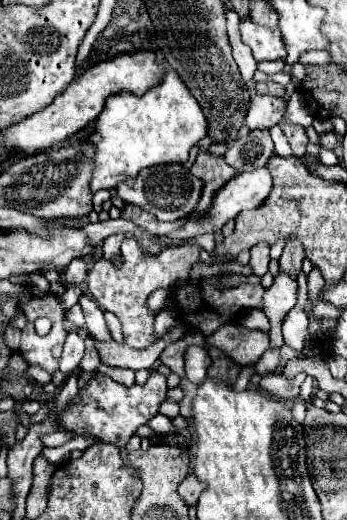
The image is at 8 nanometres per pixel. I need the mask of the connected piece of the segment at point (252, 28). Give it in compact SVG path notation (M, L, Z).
M243 18L239 24L243 42L253 50L257 62L261 60L277 60L285 58L285 44L279 36L279 30L263 28L251 22L251 18Z

